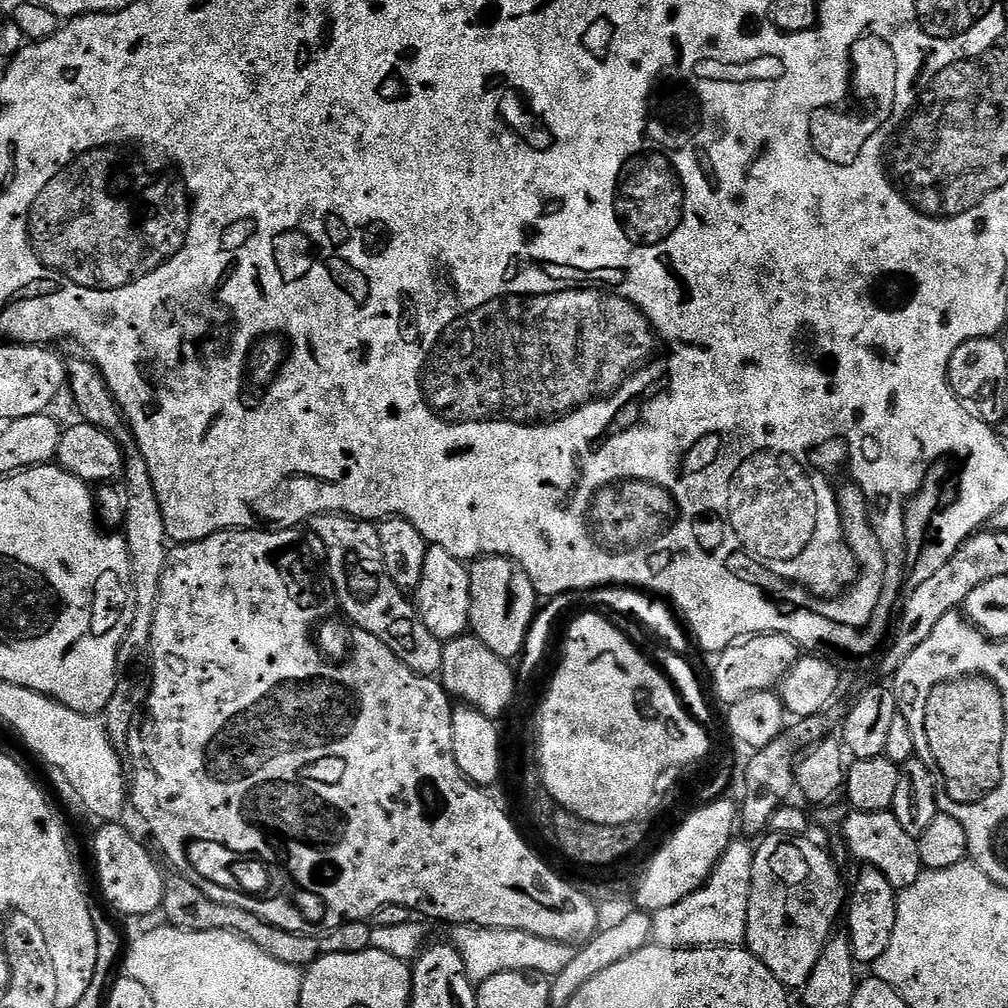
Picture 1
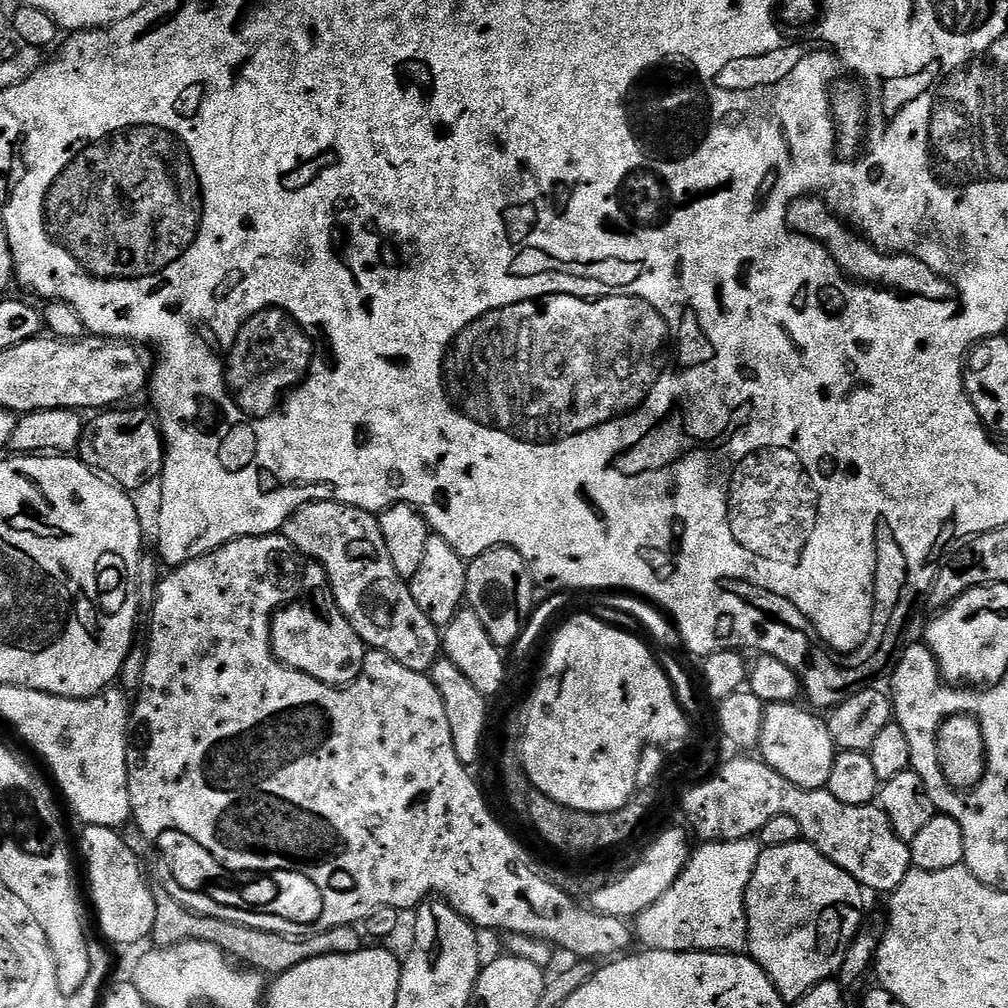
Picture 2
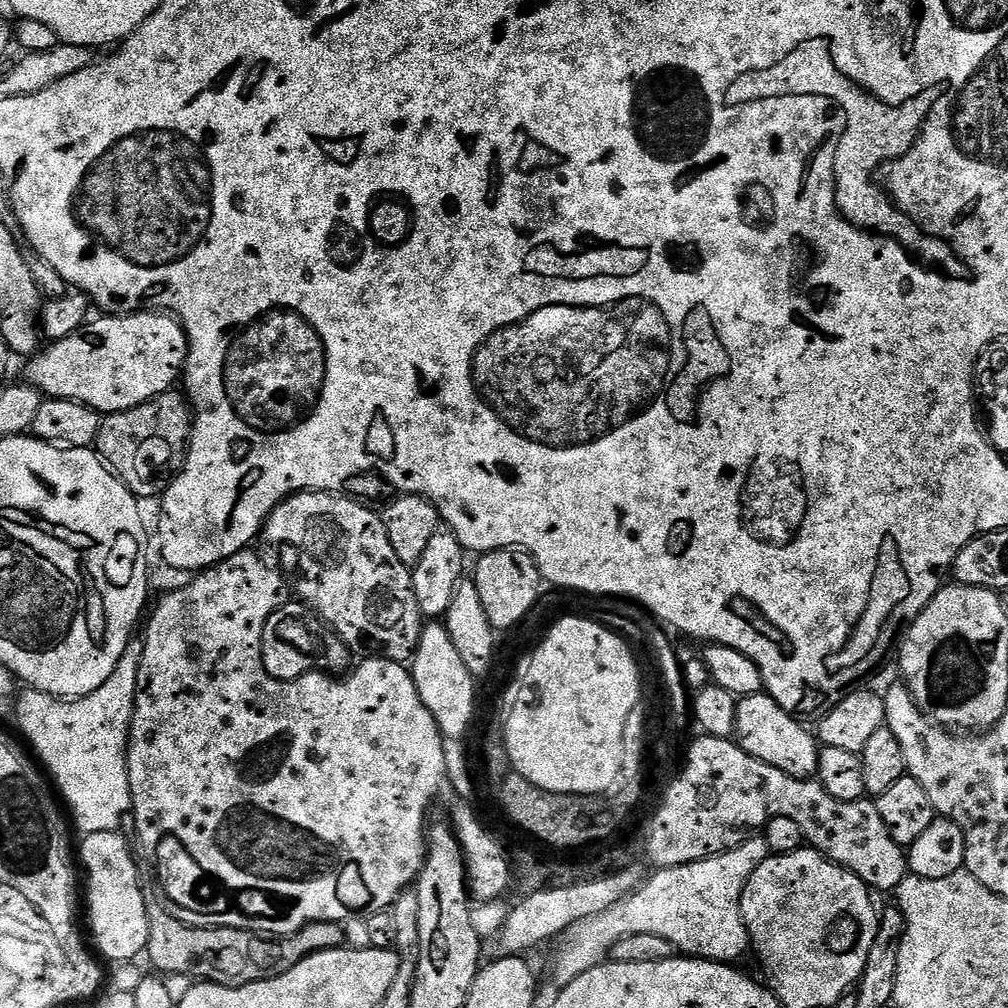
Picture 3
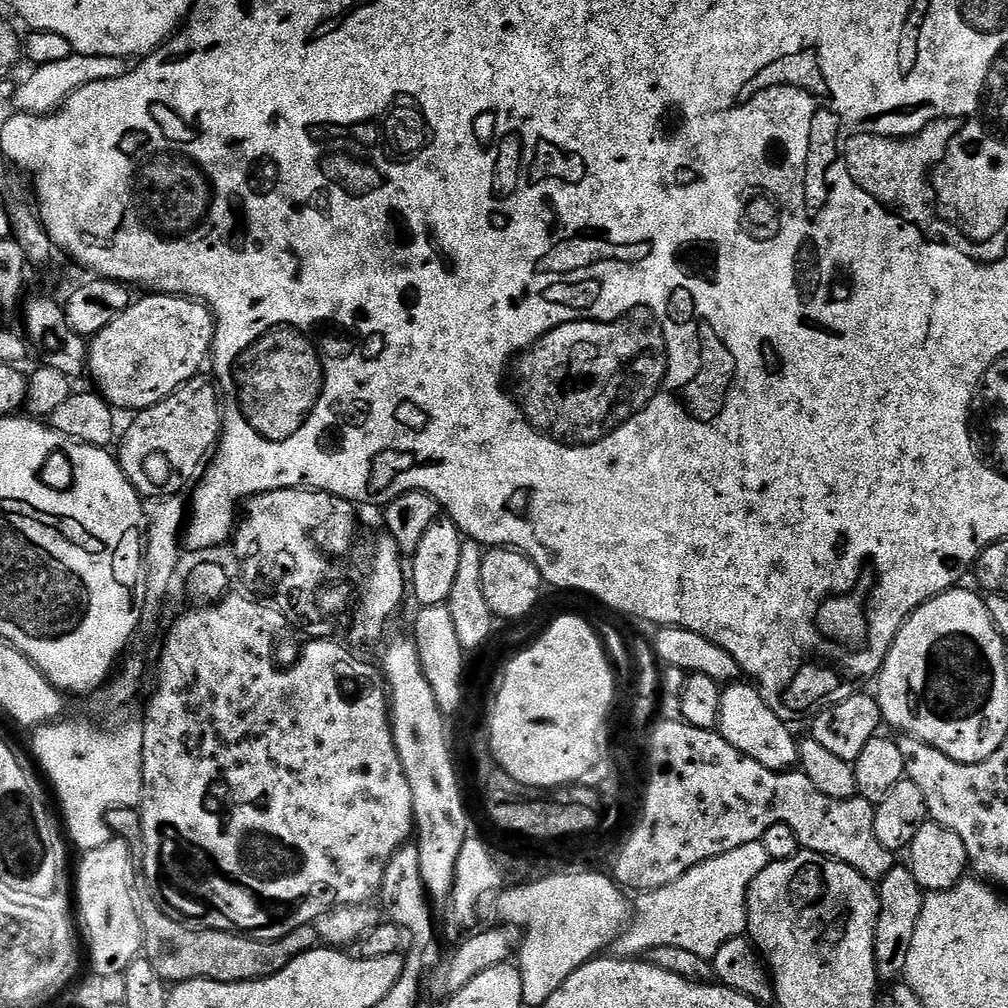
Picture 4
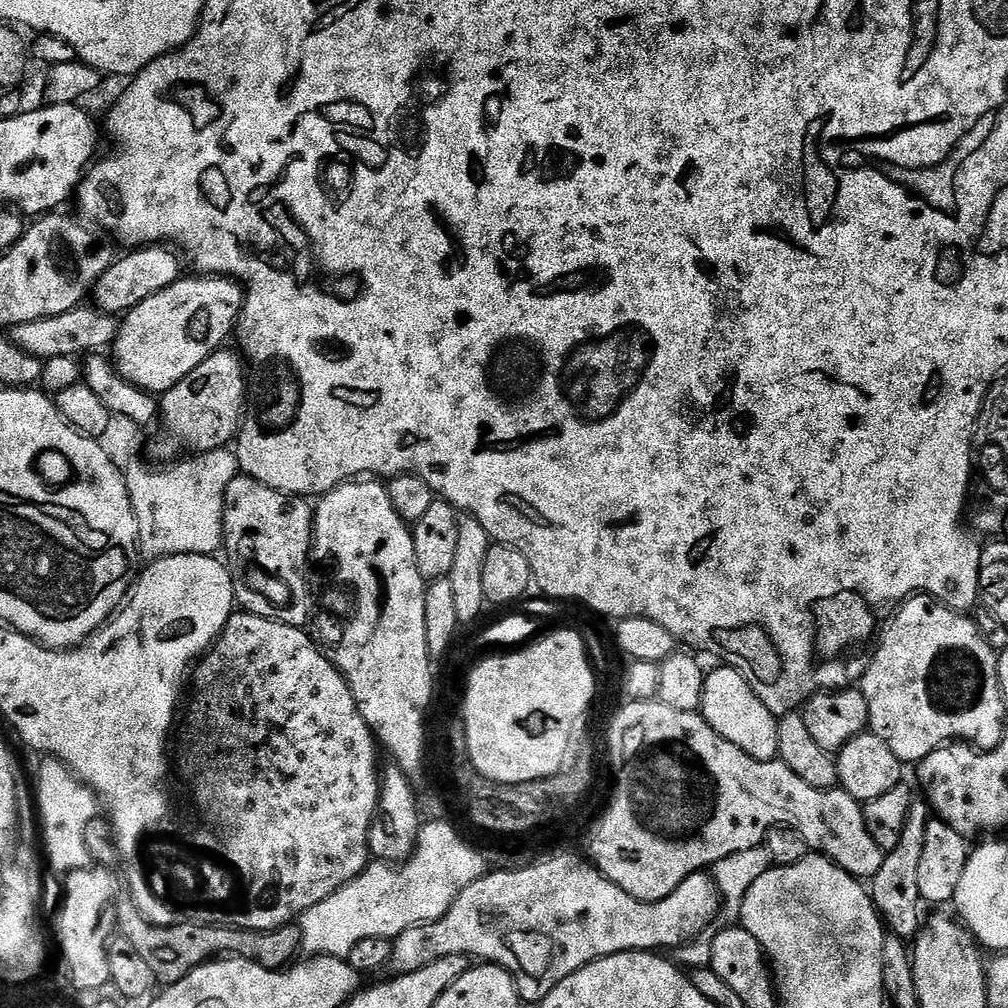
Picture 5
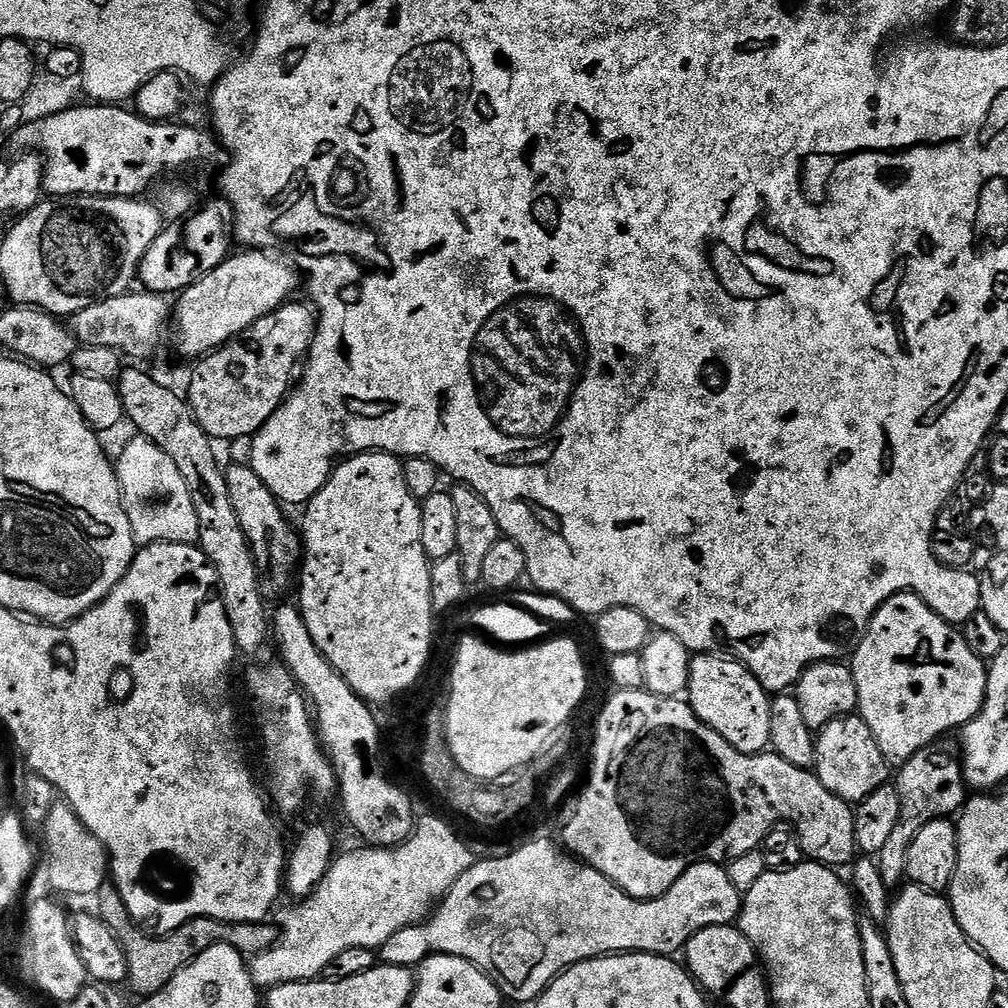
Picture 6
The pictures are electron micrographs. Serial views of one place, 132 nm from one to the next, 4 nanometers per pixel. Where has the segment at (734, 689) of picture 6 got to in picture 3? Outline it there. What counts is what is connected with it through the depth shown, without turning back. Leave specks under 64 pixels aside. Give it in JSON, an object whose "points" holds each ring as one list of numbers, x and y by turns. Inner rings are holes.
{"points":[[767,694,745,696,736,705,736,735,734,742,746,754,782,770,799,780,816,776,821,745,817,737,804,728,797,717,791,716,774,698]]}

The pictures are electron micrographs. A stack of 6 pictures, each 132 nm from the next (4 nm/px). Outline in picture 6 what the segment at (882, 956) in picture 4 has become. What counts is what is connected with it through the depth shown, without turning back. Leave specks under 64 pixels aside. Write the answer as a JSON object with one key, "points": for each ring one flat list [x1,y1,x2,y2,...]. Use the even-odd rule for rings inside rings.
{"points":[[941,746,924,748,914,758,905,760,899,765,894,783,898,790,900,803,900,821,890,833,886,846,882,846,878,863,882,870,882,882,886,882,889,890,896,890,906,880,906,854,910,854,910,842,914,842,914,834,926,826,926,822,934,822,959,813,966,804,966,785,964,783,964,765,955,751,947,752]]}

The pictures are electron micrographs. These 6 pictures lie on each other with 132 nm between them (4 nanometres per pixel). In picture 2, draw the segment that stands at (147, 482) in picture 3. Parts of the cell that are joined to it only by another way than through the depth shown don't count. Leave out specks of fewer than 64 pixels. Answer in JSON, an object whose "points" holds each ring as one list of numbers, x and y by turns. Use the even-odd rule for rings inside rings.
{"points":[[104,410,93,420,89,419,84,426,84,433,80,439,78,458,101,476,112,481,113,484,125,489,140,488,147,480,155,481,164,470,164,435,160,432,157,417,148,412,120,412,124,410]]}

